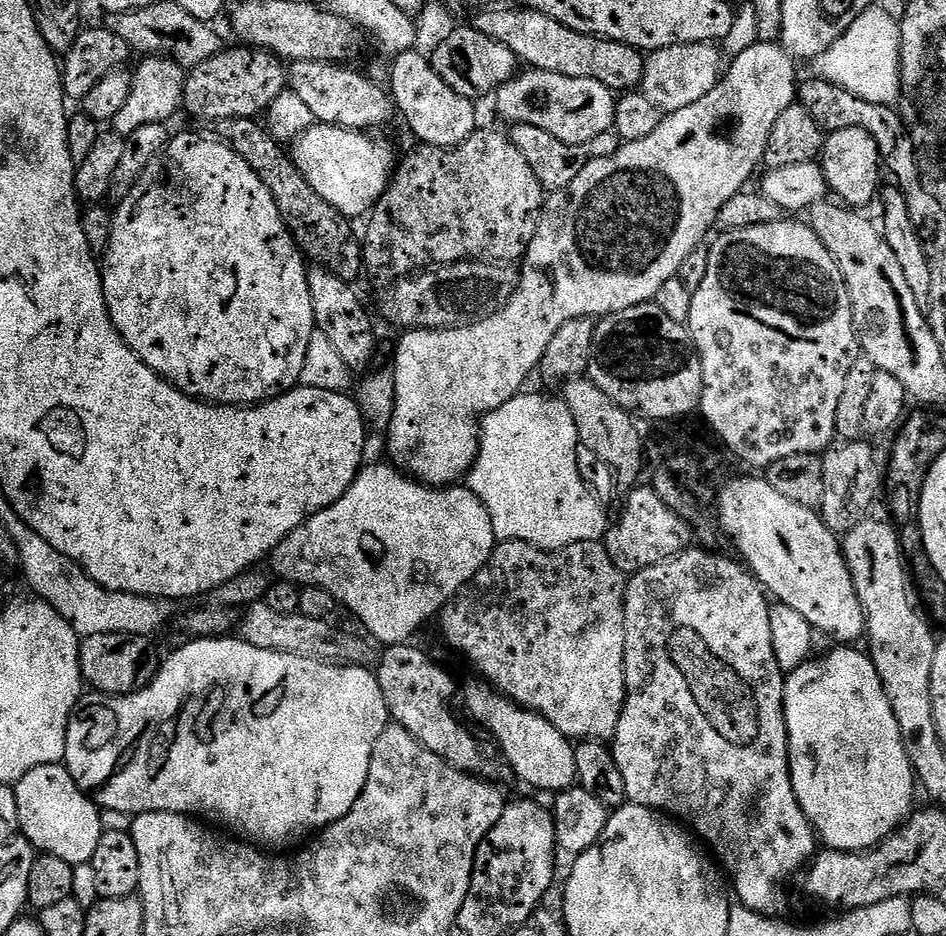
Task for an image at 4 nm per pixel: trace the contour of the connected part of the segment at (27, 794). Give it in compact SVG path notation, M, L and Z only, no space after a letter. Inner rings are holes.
M53 762L25 772L13 785L14 818L25 838L37 851L56 856L70 866L87 865L102 831L101 813L91 797L70 778L63 765Z

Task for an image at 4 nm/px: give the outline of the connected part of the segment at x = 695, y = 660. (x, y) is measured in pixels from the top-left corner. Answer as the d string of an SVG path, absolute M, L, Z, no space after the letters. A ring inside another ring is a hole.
M682 630L682 632L674 634L670 650L672 650L674 660L680 664L682 672L688 674L688 680L694 688L694 694L696 694L702 710L710 712L710 718L712 718L714 726L728 738L745 738L747 742L755 739L758 732L758 724L754 716L754 712L756 712L755 705L744 701L736 680L712 662L712 658L704 652L702 642L692 632Z

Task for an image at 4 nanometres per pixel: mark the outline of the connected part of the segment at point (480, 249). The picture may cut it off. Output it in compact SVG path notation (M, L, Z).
M477 130L452 148L416 146L401 164L399 161L395 165L388 187L367 213L364 256L374 271L384 272L389 268L396 272L392 274L411 274L425 266L455 264L459 260L493 262L512 256L521 251L530 221L541 207L540 191L540 181L505 133L503 136L500 132Z

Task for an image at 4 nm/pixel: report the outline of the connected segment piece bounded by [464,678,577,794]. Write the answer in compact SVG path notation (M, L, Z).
M475 679L464 688L468 712L482 727L488 728L489 734L493 737L488 736L496 744L500 743L513 774L522 783L529 784L532 788L541 788L550 794L557 794L573 787L577 783L573 741L563 736L550 721L539 716L537 712L509 700L483 679Z

